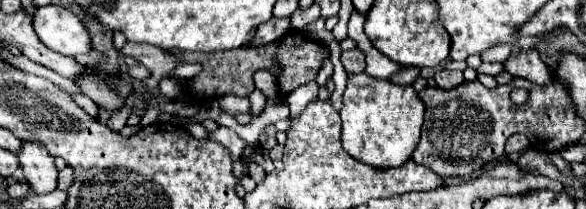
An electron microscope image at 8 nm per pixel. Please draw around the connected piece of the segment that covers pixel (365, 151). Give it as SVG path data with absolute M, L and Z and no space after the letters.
M362 72L348 78L340 116L340 140L346 154L376 170L388 170L400 168L412 158L412 152L420 140L424 104L412 86L396 86L388 80L374 80Z

